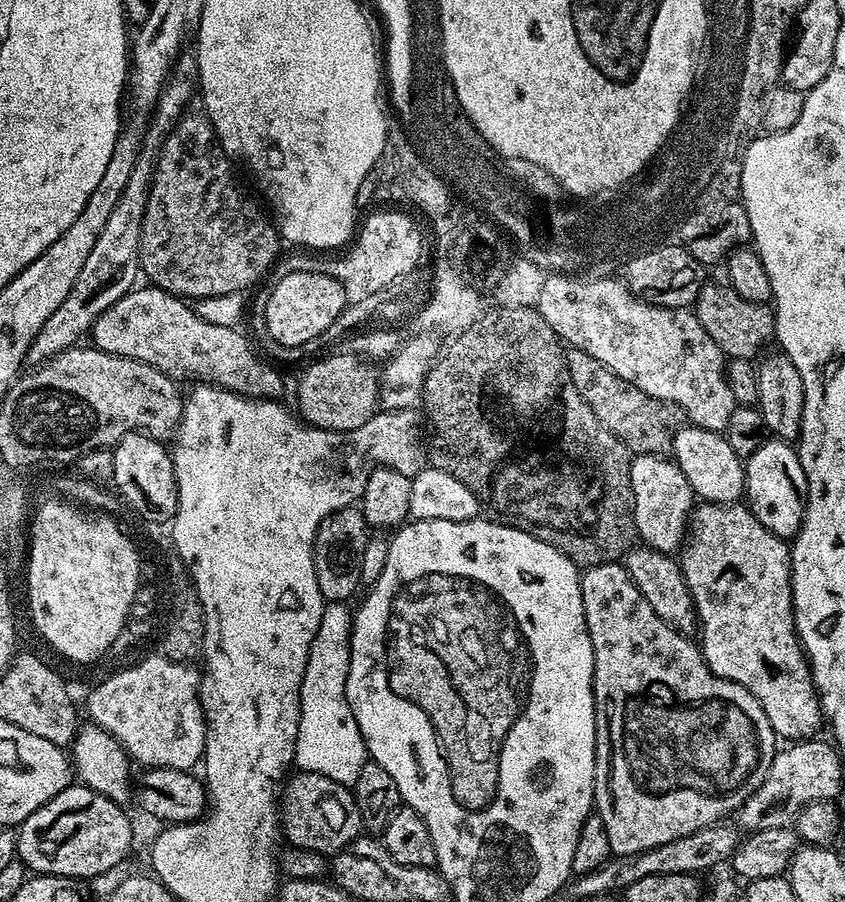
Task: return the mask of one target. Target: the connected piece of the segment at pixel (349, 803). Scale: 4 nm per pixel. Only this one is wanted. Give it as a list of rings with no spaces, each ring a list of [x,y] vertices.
[[[297,771],[289,775],[278,803],[282,817],[282,836],[293,848],[335,854],[343,852],[362,835],[353,789],[322,774]]]

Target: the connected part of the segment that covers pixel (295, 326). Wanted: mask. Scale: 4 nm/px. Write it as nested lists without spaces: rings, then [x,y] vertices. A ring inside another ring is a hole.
[[[305,270],[286,274],[286,278],[271,285],[270,291],[272,293],[264,304],[264,328],[268,331],[269,338],[284,348],[300,348],[303,344],[304,347],[311,345],[312,340],[318,338],[318,334],[322,334],[322,330],[326,330],[326,326],[330,326],[330,322],[334,322],[334,318],[342,314],[344,305],[349,303],[348,295],[342,290],[339,282],[323,270]]]

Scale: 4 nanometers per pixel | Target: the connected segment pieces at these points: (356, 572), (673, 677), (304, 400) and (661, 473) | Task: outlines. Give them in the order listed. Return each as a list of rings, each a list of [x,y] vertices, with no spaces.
[[[353,506],[335,512],[333,516],[320,523],[320,529],[314,542],[314,566],[318,574],[318,586],[325,601],[348,602],[361,587],[362,556],[370,535],[370,525],[366,522],[363,511]]]
[[[623,563],[593,564],[583,569],[580,585],[582,586],[582,606],[586,626],[590,634],[590,642],[594,650],[594,678],[592,690],[596,694],[596,799],[595,811],[606,822],[606,835],[610,837],[610,846],[618,856],[636,856],[666,842],[674,842],[674,838],[686,838],[686,834],[694,834],[699,828],[709,828],[712,824],[721,823],[731,817],[736,809],[742,807],[746,798],[762,786],[766,774],[770,770],[772,760],[778,751],[778,737],[770,726],[762,706],[742,686],[732,680],[724,680],[715,676],[708,668],[697,645],[692,644],[687,635],[671,628],[665,620],[654,614],[654,606],[642,598],[636,583],[624,568]]]
[[[348,350],[341,356],[327,356],[316,358],[300,376],[300,385],[296,388],[299,415],[316,428],[329,428],[335,432],[358,430],[358,426],[366,426],[378,411],[380,380],[377,369],[375,372],[367,359]]]
[[[637,455],[630,466],[630,486],[634,490],[637,537],[658,552],[675,553],[686,539],[690,513],[694,507],[694,493],[690,482],[686,482],[686,474],[682,474],[676,461],[671,458]]]

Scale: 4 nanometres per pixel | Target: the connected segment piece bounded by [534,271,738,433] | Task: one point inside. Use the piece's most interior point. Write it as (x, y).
(664, 351)

